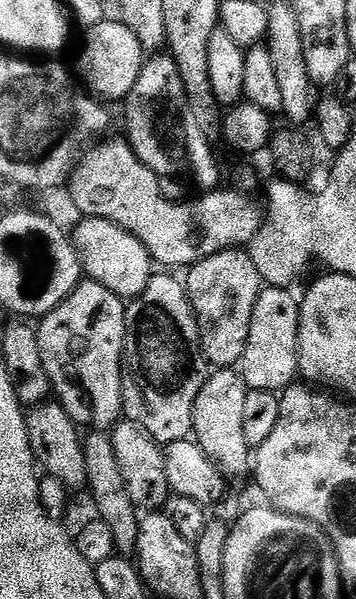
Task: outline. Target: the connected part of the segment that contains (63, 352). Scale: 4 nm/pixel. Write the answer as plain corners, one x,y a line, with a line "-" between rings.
86,279
77,285
76,291
60,304
54,312
40,321
41,328
36,329
37,341
39,342
39,354
43,354
43,370
47,370
47,378
53,387
52,395
56,403
61,404
63,410
73,419
74,423
85,430
109,430
122,419
121,413
121,368
123,372
123,357
125,354
125,321
127,319
127,304
122,297
117,296
107,286
95,283
94,280

